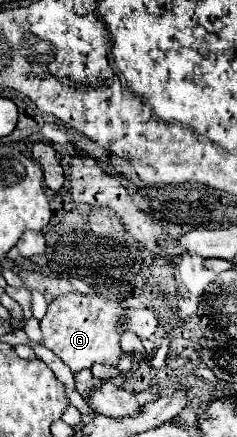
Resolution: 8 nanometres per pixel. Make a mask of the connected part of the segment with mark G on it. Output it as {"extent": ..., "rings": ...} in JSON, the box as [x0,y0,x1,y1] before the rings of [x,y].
{"extent":[41,283,129,373],"rings":[[[95,283],[93,291],[87,295],[65,293],[55,297],[41,319],[41,343],[51,349],[73,373],[93,367],[95,363],[115,367],[123,355],[121,333],[123,327],[129,325],[127,307],[123,307],[125,299],[127,295],[117,285],[107,283]]]}

